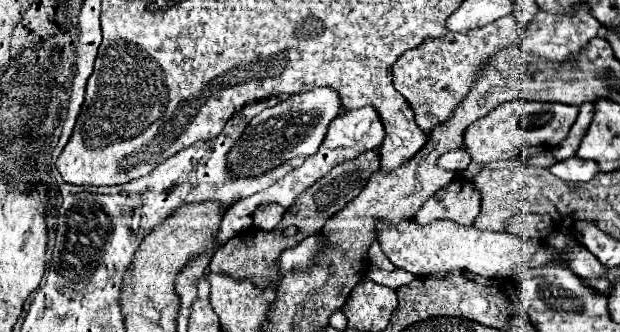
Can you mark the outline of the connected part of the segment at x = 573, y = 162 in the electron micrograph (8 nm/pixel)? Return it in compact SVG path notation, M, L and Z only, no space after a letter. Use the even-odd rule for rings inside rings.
M571 156L557 162L551 172L567 182L587 182L599 174L599 166L595 164L595 160L579 160L577 156Z

